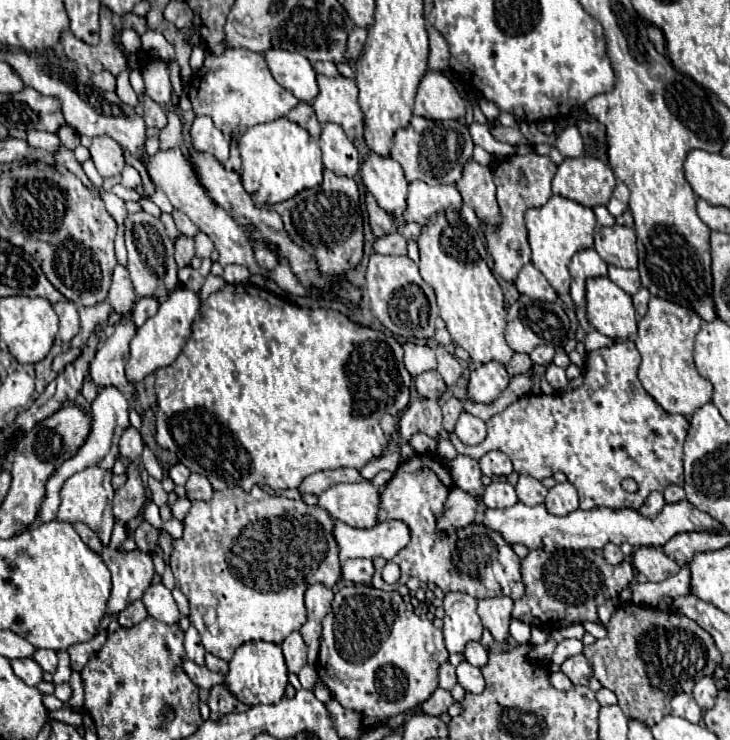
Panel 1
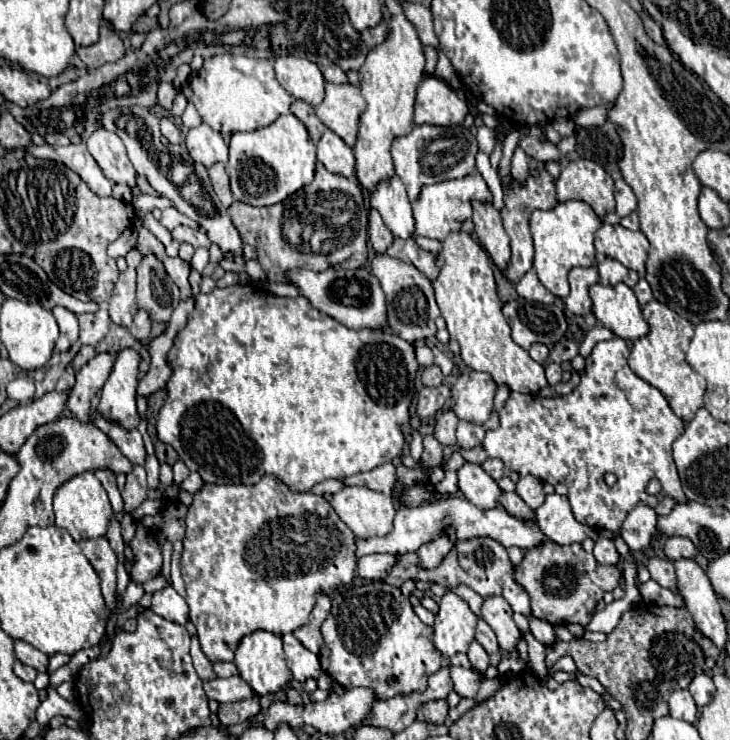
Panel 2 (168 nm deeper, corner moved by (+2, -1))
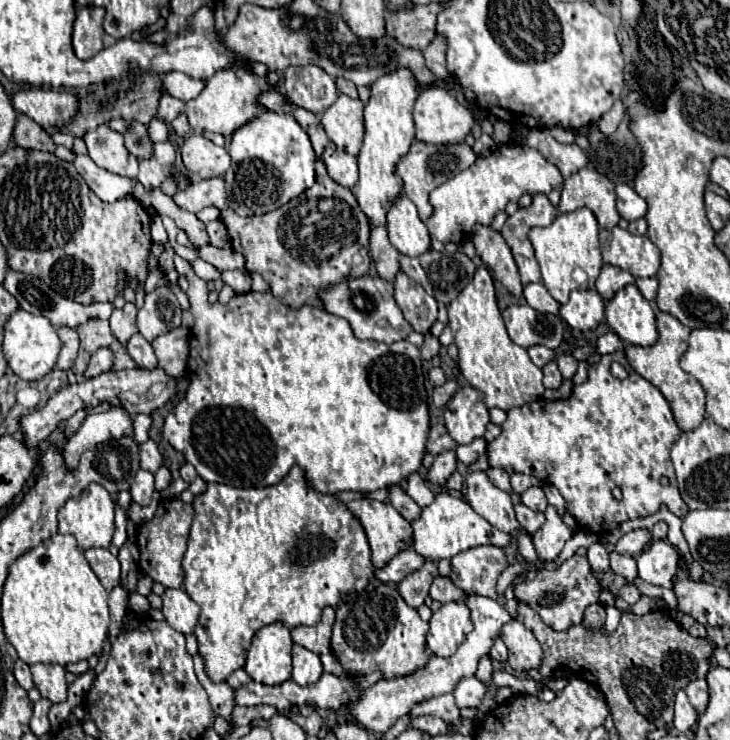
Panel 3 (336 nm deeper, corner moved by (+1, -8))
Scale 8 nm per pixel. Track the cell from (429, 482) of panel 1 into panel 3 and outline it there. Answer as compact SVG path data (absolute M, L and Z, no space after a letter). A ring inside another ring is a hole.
M476 546L476 548L460 552L452 558L450 578L466 594L480 594L480 596L498 598L494 586L506 566L508 566L508 560L504 564L504 550L502 548Z

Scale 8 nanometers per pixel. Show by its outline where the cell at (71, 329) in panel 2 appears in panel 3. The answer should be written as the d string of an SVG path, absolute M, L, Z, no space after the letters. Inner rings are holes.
M58 328L58 336L62 340L62 352L60 352L60 358L58 358L58 368L60 370L68 370L72 368L74 360L76 360L76 354L78 354L78 334L74 328Z

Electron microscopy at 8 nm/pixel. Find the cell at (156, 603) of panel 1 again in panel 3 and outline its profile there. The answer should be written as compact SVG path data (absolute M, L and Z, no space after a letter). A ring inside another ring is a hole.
M180 588L166 590L162 600L164 600L162 612L166 616L166 622L182 634L192 634L198 624L198 616L200 616L198 604Z

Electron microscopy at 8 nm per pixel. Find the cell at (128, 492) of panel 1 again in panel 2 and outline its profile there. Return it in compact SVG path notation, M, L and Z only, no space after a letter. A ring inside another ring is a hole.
M135 465L133 471L127 475L127 483L125 483L125 489L121 491L121 497L123 497L125 513L133 513L147 499L145 469L141 465Z

